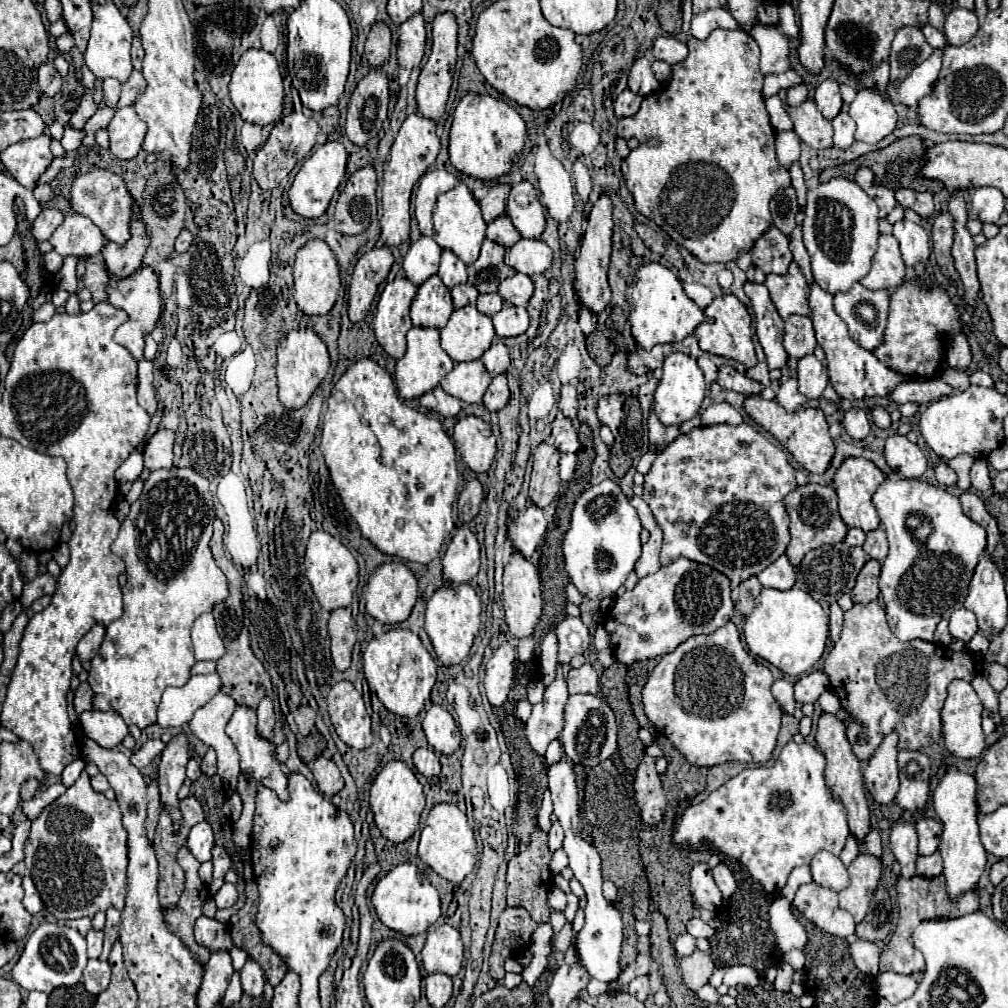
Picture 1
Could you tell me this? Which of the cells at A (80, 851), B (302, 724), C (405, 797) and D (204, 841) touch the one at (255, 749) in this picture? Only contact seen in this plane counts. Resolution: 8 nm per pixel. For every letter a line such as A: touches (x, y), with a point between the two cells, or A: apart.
A: apart
B: apart
C: apart
D: apart

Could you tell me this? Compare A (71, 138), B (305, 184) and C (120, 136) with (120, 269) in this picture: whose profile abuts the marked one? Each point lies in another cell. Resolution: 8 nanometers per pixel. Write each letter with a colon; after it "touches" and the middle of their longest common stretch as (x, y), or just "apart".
A: apart
B: apart
C: apart

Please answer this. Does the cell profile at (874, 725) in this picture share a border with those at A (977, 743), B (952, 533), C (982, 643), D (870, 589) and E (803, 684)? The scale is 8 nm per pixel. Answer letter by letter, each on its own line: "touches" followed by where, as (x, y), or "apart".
A: touches (944, 702)
B: touches (895, 635)
C: touches (970, 651)
D: touches (866, 603)
E: touches (827, 676)

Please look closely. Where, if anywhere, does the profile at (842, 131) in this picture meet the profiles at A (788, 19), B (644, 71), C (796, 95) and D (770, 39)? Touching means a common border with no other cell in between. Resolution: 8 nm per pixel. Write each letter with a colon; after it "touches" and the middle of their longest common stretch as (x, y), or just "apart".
A: apart
B: apart
C: apart
D: apart

